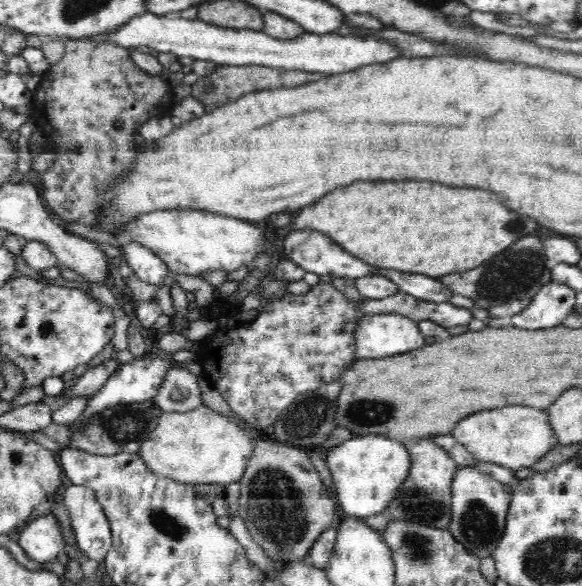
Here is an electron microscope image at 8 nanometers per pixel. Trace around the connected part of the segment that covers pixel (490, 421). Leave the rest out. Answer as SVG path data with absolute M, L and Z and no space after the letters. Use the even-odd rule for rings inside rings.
M503 406L492 407L484 412L476 412L468 418L464 418L451 435L460 444L466 447L468 452L472 452L474 457L481 462L493 462L512 470L520 468L530 468L534 466L538 460L542 460L542 456L546 456L546 452L550 452L557 445L556 437L553 436L552 425L549 424L549 416L546 409L538 410L532 406Z

